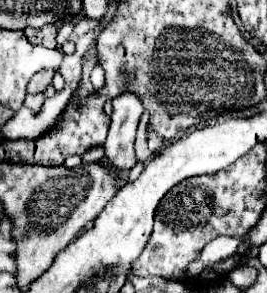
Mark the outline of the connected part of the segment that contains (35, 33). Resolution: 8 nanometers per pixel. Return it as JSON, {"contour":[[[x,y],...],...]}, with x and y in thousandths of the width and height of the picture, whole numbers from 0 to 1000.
{"contour":[[[169,85],[154,99],[101,99],[94,119],[124,154],[161,154],[161,160],[206,160],[206,85]]]}

